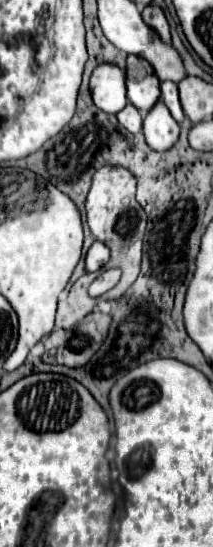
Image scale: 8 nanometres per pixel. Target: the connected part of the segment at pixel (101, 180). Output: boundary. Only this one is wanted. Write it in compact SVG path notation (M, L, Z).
M105 165L93 173L91 189L89 189L89 195L85 201L87 225L91 229L91 235L109 247L109 251L111 251L109 267L117 267L123 271L117 287L109 295L109 299L119 299L133 285L133 281L139 275L147 215L135 199L135 189L137 189L137 179L133 177L131 171L127 171L125 167Z

